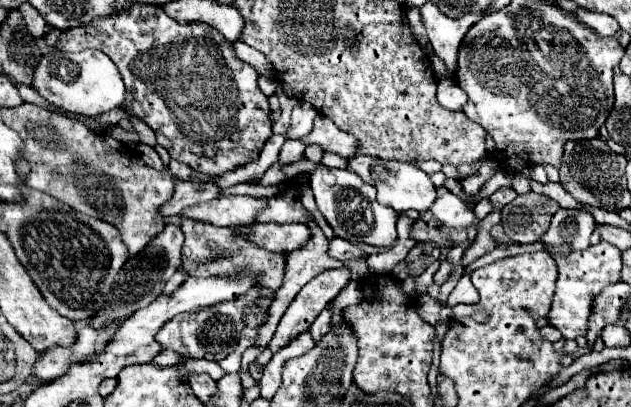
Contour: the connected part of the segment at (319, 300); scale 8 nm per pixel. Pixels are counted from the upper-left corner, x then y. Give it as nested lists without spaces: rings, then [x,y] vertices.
[[[341,265],[341,267],[337,267],[337,269],[327,269],[327,271],[319,273],[317,277],[313,277],[313,279],[297,293],[297,297],[291,301],[291,305],[287,307],[287,311],[285,311],[285,315],[281,317],[279,327],[277,327],[271,343],[269,343],[269,349],[275,353],[275,351],[279,351],[281,347],[285,347],[289,341],[293,341],[299,333],[307,331],[307,329],[311,327],[311,323],[317,319],[317,315],[319,315],[319,313],[327,307],[327,303],[345,287],[345,283],[347,283],[349,279],[351,279],[351,269],[349,269],[347,265]]]

